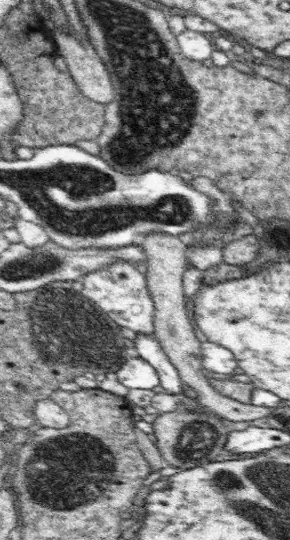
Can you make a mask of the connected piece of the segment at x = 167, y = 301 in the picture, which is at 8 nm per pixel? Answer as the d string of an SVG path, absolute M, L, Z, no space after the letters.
M164 232L144 234L139 243L146 254L146 261L142 269L148 284L148 292L155 307L154 334L169 360L178 370L184 385L191 387L196 392L196 400L208 411L214 412L216 417L228 422L251 422L254 419L270 415L274 409L260 407L252 403L242 403L238 399L226 397L210 385L207 376L209 371L203 366L201 360L201 342L194 334L192 320L188 317L186 301L184 300L182 275L184 275L188 266L188 247L182 243L179 236L165 234Z

